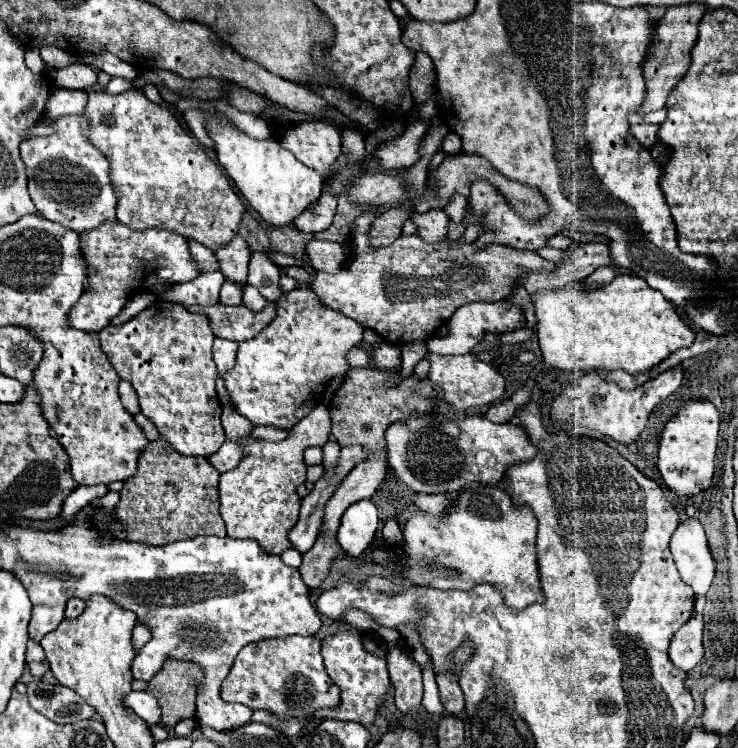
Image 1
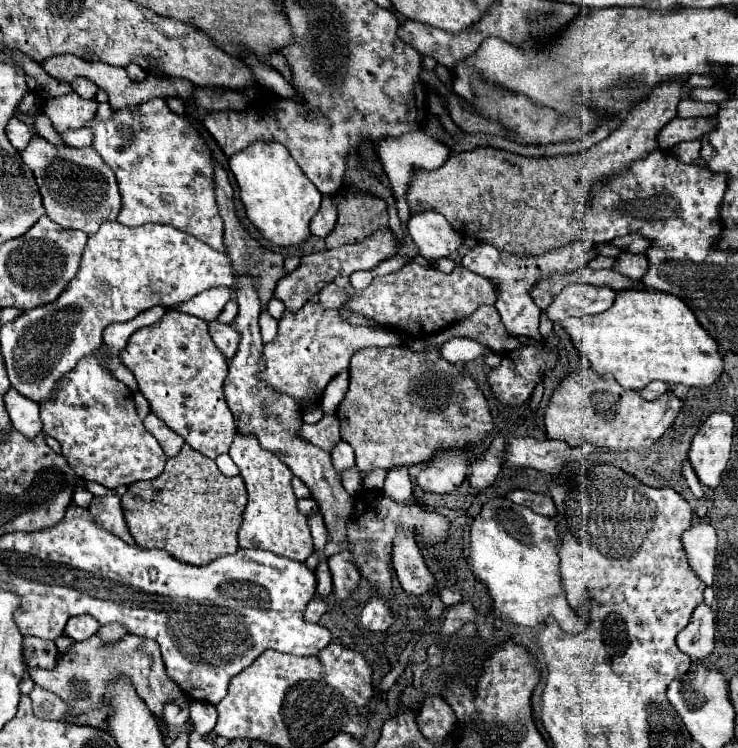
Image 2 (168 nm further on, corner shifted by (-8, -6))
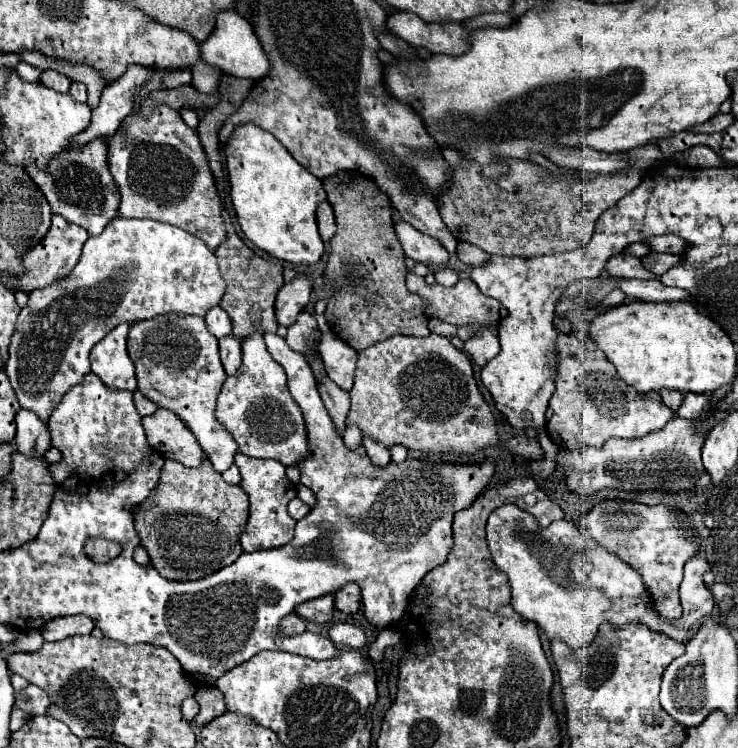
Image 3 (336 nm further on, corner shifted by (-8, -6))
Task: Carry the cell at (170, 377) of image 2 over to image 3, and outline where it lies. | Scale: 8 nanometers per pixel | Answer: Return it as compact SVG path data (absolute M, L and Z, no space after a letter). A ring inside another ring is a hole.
M168 313L168 317L138 321L128 331L128 355L136 367L138 391L158 407L174 411L190 427L218 473L230 469L238 445L214 417L216 397L226 373L218 357L218 339L210 335L204 319Z

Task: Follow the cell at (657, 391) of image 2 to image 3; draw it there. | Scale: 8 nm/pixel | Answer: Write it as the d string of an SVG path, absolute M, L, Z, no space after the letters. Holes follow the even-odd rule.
M662 389L662 391L660 391L660 395L662 395L662 401L664 401L672 411L678 411L678 407L680 407L680 405L682 405L682 401L684 401L684 393L680 393L680 391Z

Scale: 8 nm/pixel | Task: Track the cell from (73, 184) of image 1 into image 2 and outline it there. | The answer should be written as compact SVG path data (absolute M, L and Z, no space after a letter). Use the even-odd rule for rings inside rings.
M30 92L20 101L16 110L15 117L30 125L36 133L34 139L28 143L28 147L20 153L22 161L32 169L36 177L46 215L64 229L78 229L84 231L86 235L94 235L100 223L114 221L120 213L122 201L116 177L92 147L72 149L66 145L52 145L38 135L34 117L41 107L42 100L34 92Z

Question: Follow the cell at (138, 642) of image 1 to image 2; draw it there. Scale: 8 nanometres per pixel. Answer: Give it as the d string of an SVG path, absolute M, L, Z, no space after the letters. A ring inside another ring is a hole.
M94 635L86 641L76 643L72 653L58 655L58 663L56 663L54 671L28 669L28 673L36 685L40 685L40 687L56 693L64 701L68 701L68 705L72 705L72 711L76 711L76 721L80 725L90 725L90 727L100 727L100 729L106 727L106 717L110 715L108 703L104 699L104 689L106 689L106 683L118 675L132 677L132 683L134 683L138 695L144 699L144 703L156 717L160 717L162 707L164 707L164 703L168 703L170 697L184 695L178 689L178 685L166 677L158 643L152 639L136 637L136 635L126 635L116 645L104 645Z

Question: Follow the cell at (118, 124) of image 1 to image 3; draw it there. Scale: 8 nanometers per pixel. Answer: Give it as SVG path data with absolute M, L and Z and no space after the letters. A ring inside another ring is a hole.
M158 105L150 117L130 113L120 123L120 129L108 139L108 165L122 195L120 213L124 217L148 217L162 223L172 223L202 239L212 251L226 241L226 225L222 219L222 201L216 189L216 179L212 177L212 169L198 133L182 121L178 111L168 105Z

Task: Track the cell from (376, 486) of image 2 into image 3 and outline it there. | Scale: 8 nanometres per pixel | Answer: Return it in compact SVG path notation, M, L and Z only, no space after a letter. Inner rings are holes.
M364 437L364 439L362 439L362 445L366 447L366 451L368 451L368 455L372 457L374 465L378 465L378 467L388 465L388 461L390 461L390 451L388 451L382 443L374 441L372 437Z

